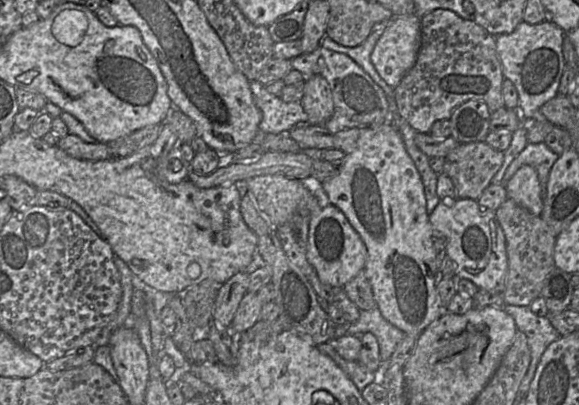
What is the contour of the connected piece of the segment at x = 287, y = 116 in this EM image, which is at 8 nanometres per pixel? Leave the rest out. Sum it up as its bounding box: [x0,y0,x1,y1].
[250,82,309,134]

